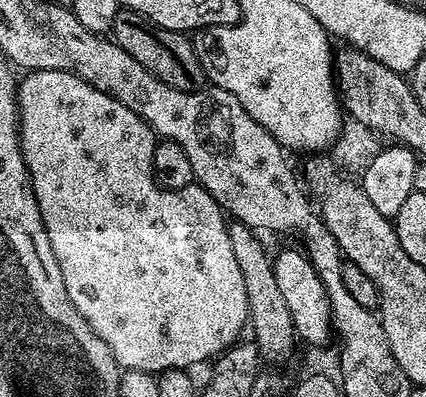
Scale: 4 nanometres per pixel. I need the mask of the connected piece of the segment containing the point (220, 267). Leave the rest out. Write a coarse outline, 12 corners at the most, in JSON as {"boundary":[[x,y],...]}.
{"boundary":[[63,70],[17,86],[67,298],[122,370],[246,331],[227,216]]}

